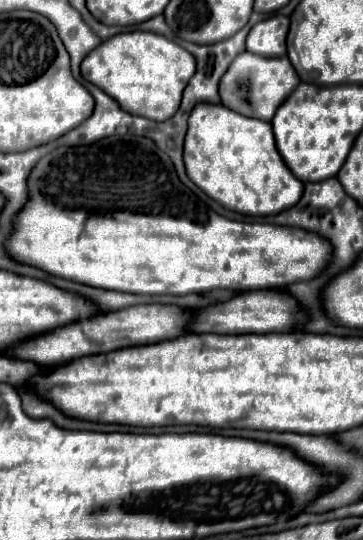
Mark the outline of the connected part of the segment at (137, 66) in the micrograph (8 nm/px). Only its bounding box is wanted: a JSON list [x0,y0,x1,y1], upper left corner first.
[81,30,195,122]

